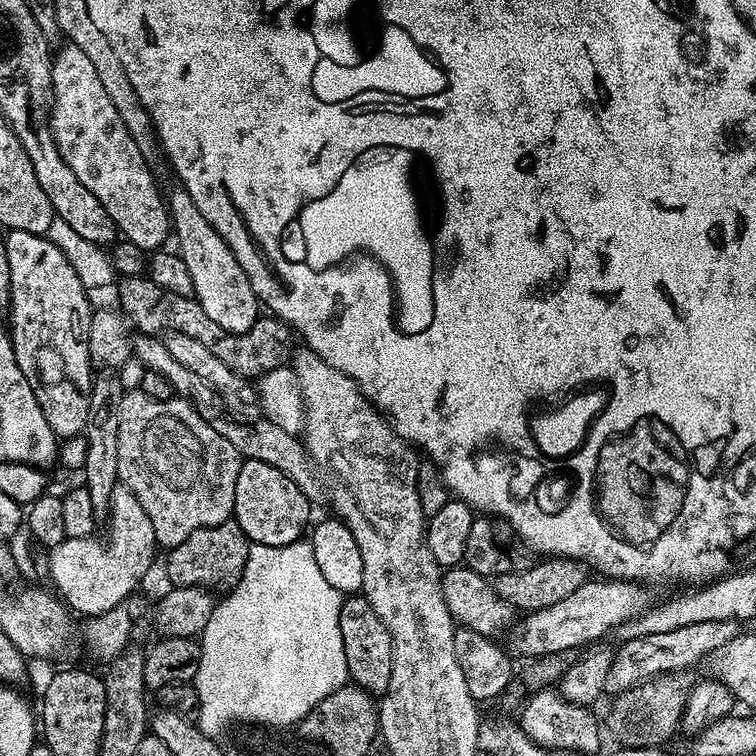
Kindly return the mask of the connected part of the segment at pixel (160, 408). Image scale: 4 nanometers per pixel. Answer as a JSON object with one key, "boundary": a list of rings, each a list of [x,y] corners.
{"boundary":[[[139,390],[125,391],[122,402],[118,402],[118,474],[119,483],[126,485],[130,494],[138,498],[138,503],[142,510],[146,510],[146,518],[150,518],[150,526],[154,526],[157,545],[165,549],[178,546],[178,542],[185,540],[189,534],[194,534],[194,530],[202,530],[206,526],[218,526],[222,522],[233,519],[234,516],[234,486],[238,486],[238,470],[240,469],[242,458],[214,426],[210,426],[196,412],[196,409],[183,398],[173,398],[170,400],[155,400]]]}

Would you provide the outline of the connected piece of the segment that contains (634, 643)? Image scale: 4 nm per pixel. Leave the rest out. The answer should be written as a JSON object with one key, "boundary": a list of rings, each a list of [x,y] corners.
{"boundary":[[[723,620],[682,626],[682,630],[670,630],[670,634],[650,634],[646,638],[625,640],[619,645],[620,649],[615,649],[610,662],[610,674],[606,674],[605,693],[619,694],[630,690],[635,684],[651,680],[653,676],[667,676],[674,672],[692,670],[699,660],[707,661],[737,635],[737,625],[731,620]]]}

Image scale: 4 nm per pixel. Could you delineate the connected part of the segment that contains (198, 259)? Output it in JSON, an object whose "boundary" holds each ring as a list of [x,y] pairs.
{"boundary":[[[176,186],[172,193],[167,193],[166,207],[175,247],[194,282],[194,299],[217,326],[222,326],[222,330],[230,334],[246,334],[262,315],[260,299],[254,294],[254,286],[250,286],[250,278],[246,278],[246,270],[238,266],[238,258],[234,258],[230,246],[226,246],[222,234],[202,218],[202,210],[194,206],[194,198],[190,198],[183,186]]]}

